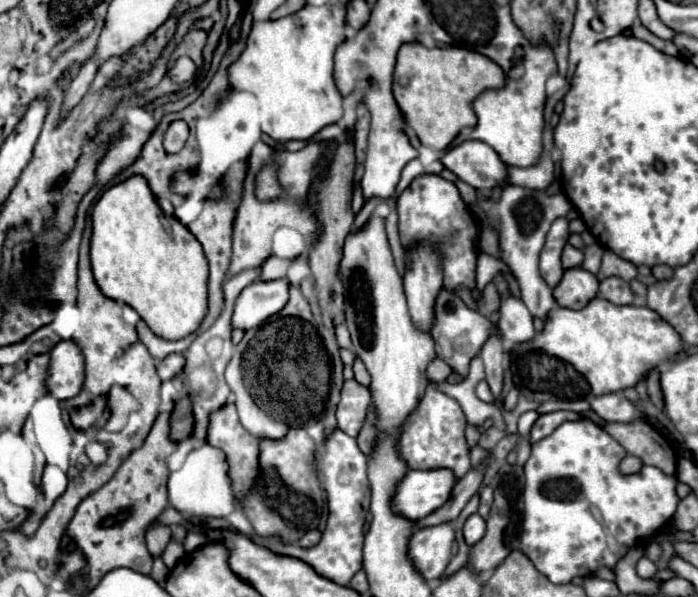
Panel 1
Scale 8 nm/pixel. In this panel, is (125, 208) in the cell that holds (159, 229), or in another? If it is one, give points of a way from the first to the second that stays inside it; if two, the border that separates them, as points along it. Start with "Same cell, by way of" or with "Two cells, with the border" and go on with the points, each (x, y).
Same cell, by way of (140, 222)

